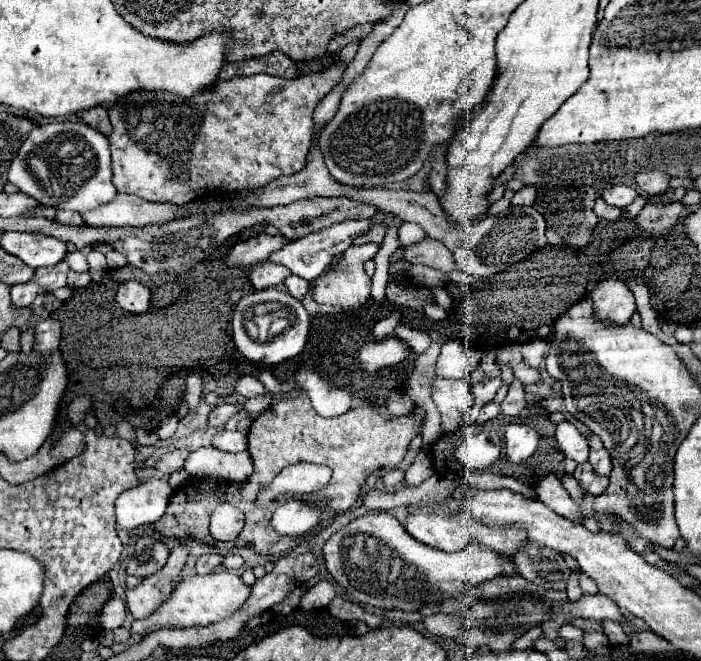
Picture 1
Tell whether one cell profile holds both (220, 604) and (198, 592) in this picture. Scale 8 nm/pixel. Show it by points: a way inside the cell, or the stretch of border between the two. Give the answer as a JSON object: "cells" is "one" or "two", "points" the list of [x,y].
{"cells":"one","points":[[207,601]]}

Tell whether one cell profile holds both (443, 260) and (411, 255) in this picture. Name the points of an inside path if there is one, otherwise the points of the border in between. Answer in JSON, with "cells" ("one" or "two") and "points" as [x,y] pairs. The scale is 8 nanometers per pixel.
{"cells":"one","points":[[437,247]]}

